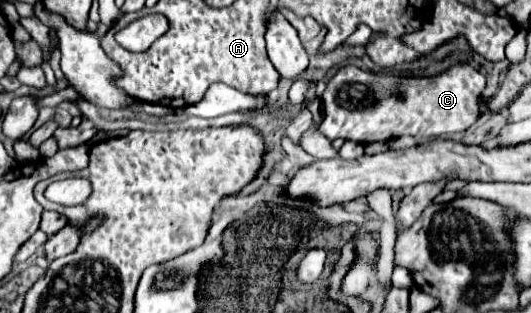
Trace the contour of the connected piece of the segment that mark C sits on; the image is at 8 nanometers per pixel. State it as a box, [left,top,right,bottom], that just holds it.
[320,62,486,144]

